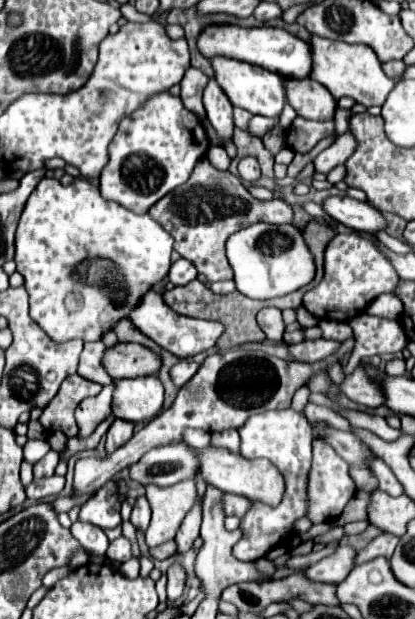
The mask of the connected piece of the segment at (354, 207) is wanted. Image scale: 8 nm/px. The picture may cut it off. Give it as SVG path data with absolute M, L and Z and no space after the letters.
M329 196L321 206L325 214L349 228L365 230L369 234L375 234L377 230L385 228L383 214L369 202L359 202L349 196Z

